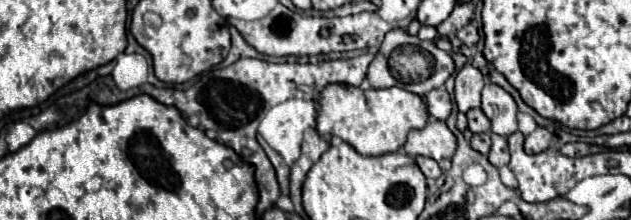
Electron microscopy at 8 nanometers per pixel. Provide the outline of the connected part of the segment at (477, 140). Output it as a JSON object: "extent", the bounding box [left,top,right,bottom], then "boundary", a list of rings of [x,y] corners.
{"extent":[471,134,491,154],"boundary":[[[473,134],[471,146],[473,146],[477,152],[487,154],[487,152],[491,150],[491,138],[489,138],[489,134]]]}

